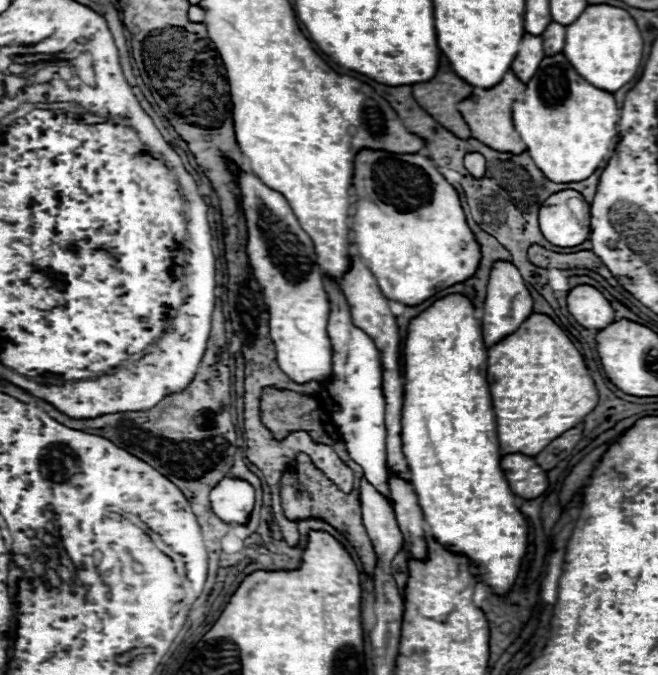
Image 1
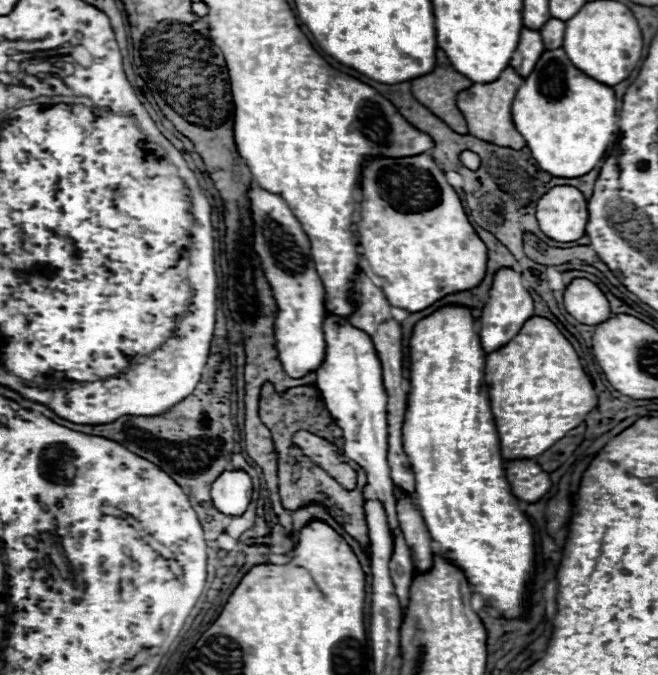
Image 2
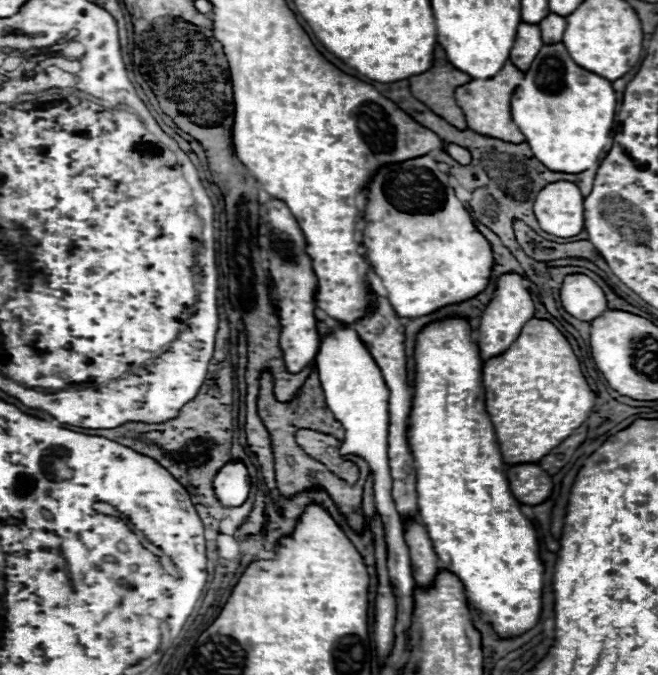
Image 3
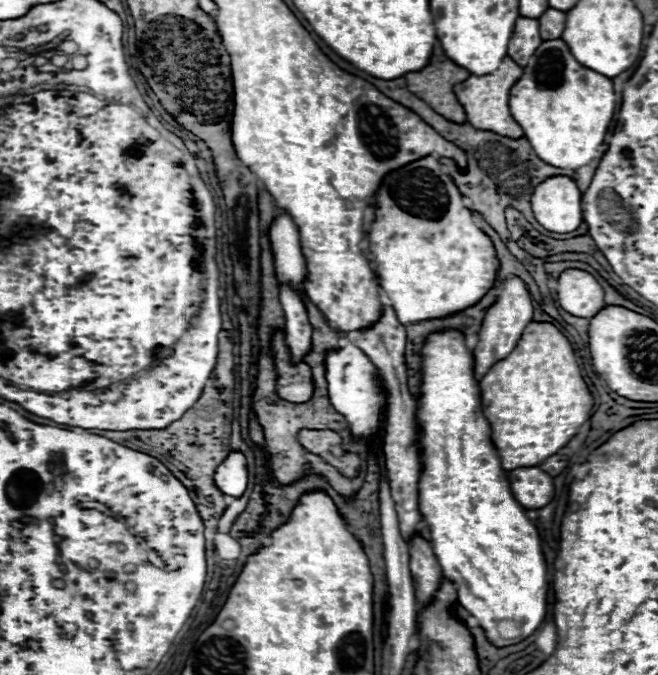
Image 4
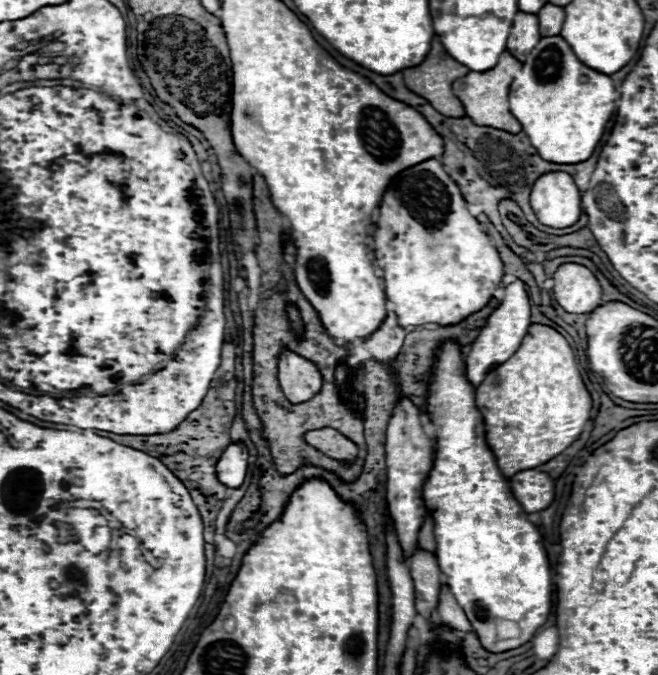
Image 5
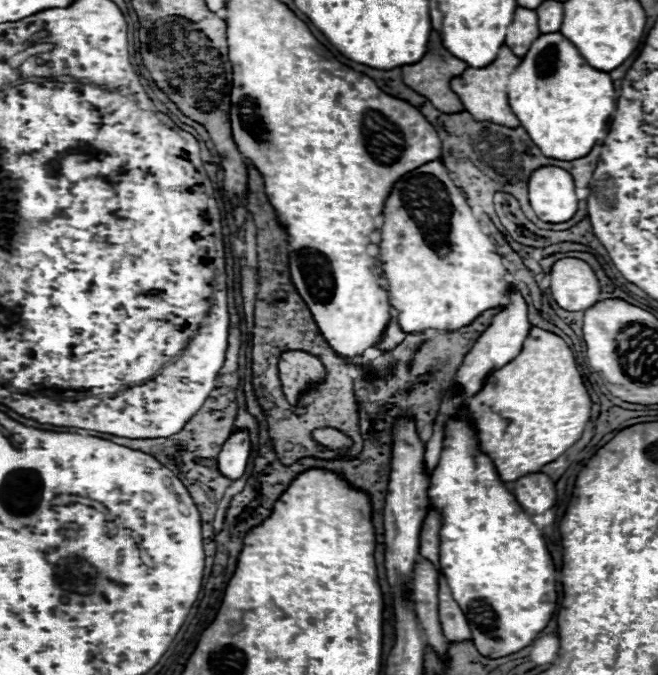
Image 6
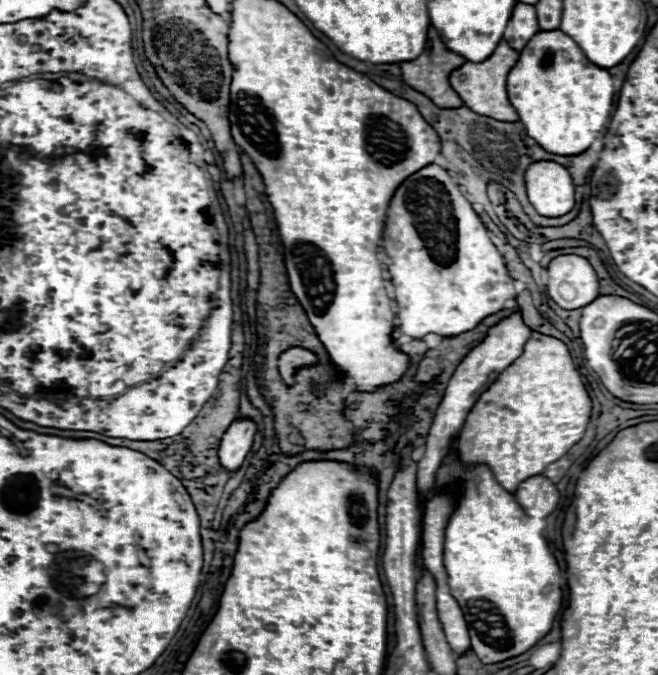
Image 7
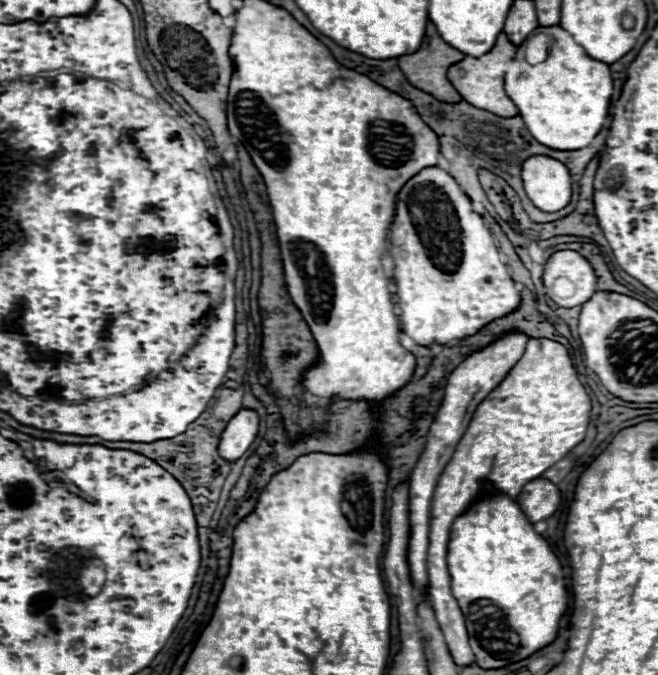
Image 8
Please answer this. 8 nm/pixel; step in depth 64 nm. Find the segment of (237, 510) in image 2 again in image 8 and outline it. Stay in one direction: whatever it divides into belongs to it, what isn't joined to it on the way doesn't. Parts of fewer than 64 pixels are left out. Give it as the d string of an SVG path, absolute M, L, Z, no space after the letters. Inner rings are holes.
M242 408L226 426L220 438L220 452L226 460L236 460L240 458L248 446L254 442L258 434L260 418L254 410Z

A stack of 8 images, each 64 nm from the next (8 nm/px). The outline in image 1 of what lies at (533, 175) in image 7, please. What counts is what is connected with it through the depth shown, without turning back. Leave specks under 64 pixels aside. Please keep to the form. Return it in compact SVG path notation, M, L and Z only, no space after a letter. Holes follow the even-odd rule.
M560 190L546 198L540 206L540 230L544 238L556 246L576 246L590 234L590 230L582 226L576 214L568 208L568 200L572 198L582 198L582 194L576 190Z

